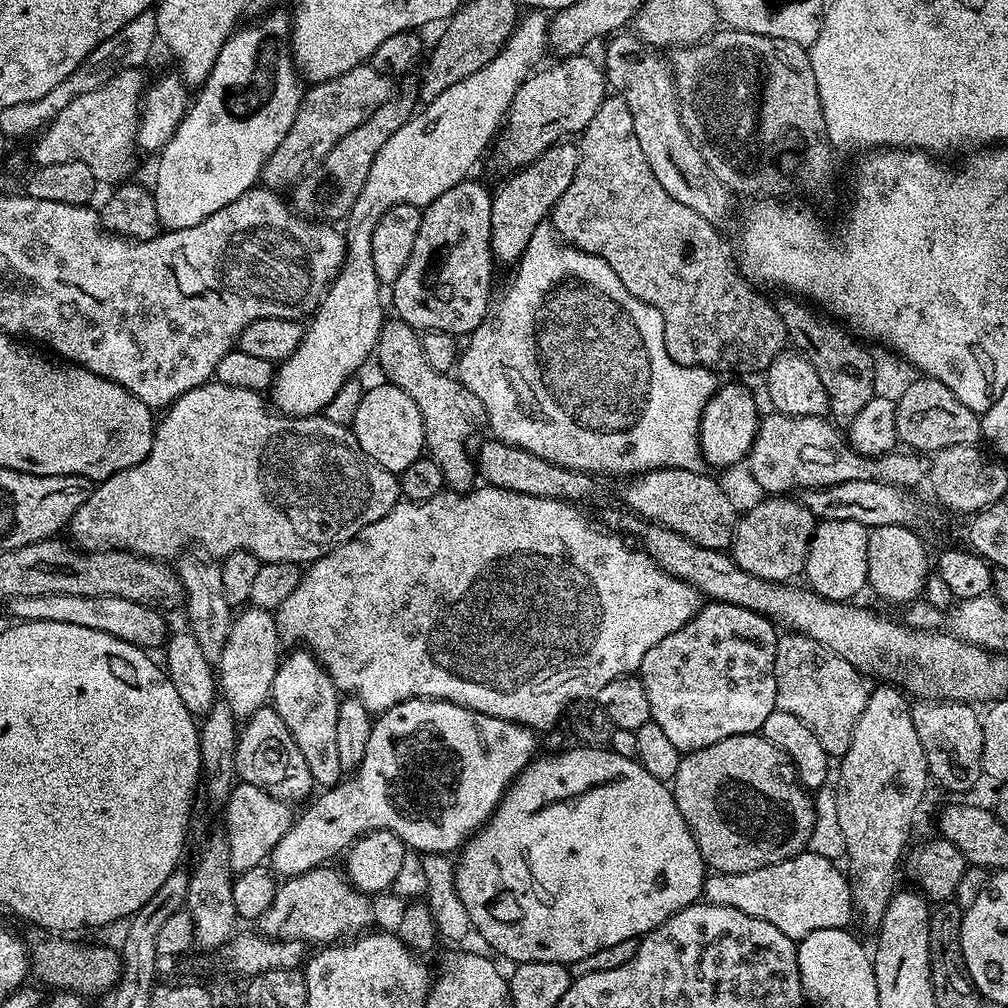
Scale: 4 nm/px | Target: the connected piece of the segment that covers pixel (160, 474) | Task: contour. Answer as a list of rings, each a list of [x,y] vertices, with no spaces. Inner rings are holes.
[[[219,382],[199,384],[194,390],[182,394],[159,417],[152,437],[150,454],[142,462],[128,469],[115,473],[106,480],[99,481],[93,487],[90,498],[78,506],[70,521],[71,543],[81,550],[123,550],[134,552],[138,556],[146,556],[150,560],[172,562],[179,554],[180,548],[187,544],[201,544],[212,558],[223,558],[231,552],[246,550],[252,552],[265,564],[270,562],[290,562],[303,565],[305,562],[317,560],[328,552],[333,552],[340,544],[354,538],[370,522],[378,522],[401,499],[400,482],[397,473],[378,466],[362,450],[358,438],[351,427],[338,425],[327,419],[324,414],[315,416],[286,416],[277,414],[269,405],[264,405],[265,397],[258,392],[238,390],[234,386],[226,386]]]

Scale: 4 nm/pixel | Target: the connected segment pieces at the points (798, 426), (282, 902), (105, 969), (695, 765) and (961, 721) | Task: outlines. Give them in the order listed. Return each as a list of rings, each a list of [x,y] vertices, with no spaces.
[[[773,411],[772,416],[765,415],[761,419],[756,437],[752,443],[752,449],[748,451],[746,457],[746,465],[748,464],[748,472],[752,475],[752,480],[761,488],[761,493],[764,494],[800,494],[809,488],[829,488],[830,486],[838,486],[842,482],[850,482],[851,480],[880,480],[883,484],[895,484],[897,488],[904,488],[907,490],[916,490],[920,483],[927,481],[930,476],[930,460],[924,454],[908,454],[912,456],[903,456],[900,450],[893,450],[886,456],[873,458],[871,456],[859,456],[859,454],[852,449],[851,444],[848,443],[845,433],[831,419],[822,416],[783,416],[781,412]]]
[[[321,866],[287,877],[277,887],[270,910],[260,916],[258,928],[272,940],[313,940],[316,946],[344,942],[360,936],[367,929],[364,927],[372,920],[372,904],[368,900],[371,899],[348,883],[341,873],[339,876],[332,866]]]
[[[44,934],[41,940],[31,941],[30,944],[30,972],[44,984],[49,984],[49,989],[74,992],[85,998],[91,998],[95,992],[104,992],[115,989],[121,976],[121,953],[114,947],[103,948],[96,944],[79,944],[76,938],[65,938],[60,934]]]
[[[751,732],[722,738],[722,742],[714,742],[714,746],[681,755],[678,774],[670,787],[704,863],[713,873],[742,874],[758,870],[788,860],[809,847],[816,822],[813,797],[800,783],[800,775],[788,755],[762,734]]]
[[[926,700],[912,704],[914,730],[918,730],[918,742],[926,754],[928,775],[948,792],[968,792],[982,780],[982,716],[973,705],[959,700]]]

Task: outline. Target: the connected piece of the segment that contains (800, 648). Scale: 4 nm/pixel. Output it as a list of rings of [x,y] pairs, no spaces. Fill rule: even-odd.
[[[789,631],[777,639],[774,658],[776,706],[786,710],[786,714],[794,714],[794,718],[802,718],[802,722],[814,730],[814,738],[822,742],[822,750],[826,750],[829,758],[845,756],[850,750],[854,726],[858,726],[862,710],[866,710],[870,691],[864,680],[862,673],[850,666],[846,658],[822,646],[822,642],[814,642],[814,638]]]

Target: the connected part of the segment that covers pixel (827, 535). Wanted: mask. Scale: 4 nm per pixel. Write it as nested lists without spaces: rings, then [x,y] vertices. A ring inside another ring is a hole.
[[[821,520],[816,533],[812,535],[810,550],[806,558],[803,575],[808,576],[807,587],[828,600],[848,602],[860,591],[865,591],[868,583],[868,533],[858,522],[841,520]]]

